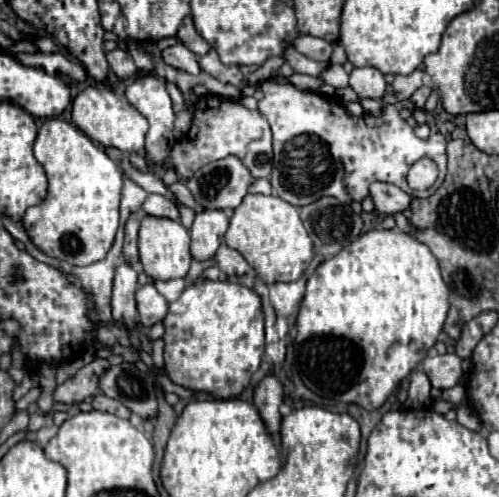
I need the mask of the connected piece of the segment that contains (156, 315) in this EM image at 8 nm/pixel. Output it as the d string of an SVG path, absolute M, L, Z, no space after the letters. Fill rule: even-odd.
M143 285L135 293L137 299L137 311L139 311L139 321L143 327L151 327L167 315L167 301L165 297L155 289L155 285Z

